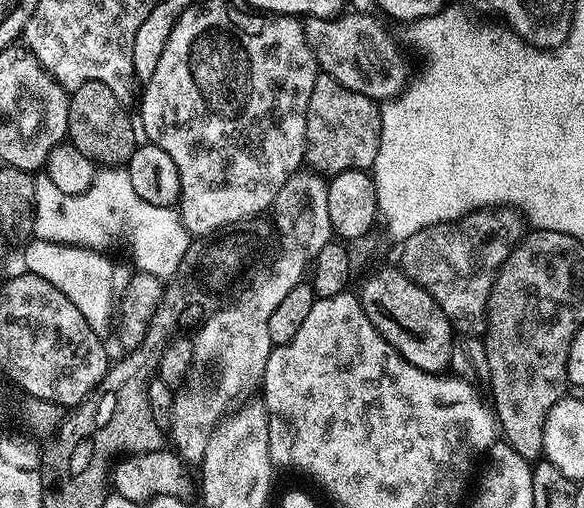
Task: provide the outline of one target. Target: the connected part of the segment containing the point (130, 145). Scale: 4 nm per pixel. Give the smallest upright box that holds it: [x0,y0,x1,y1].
[67,81,138,168]

